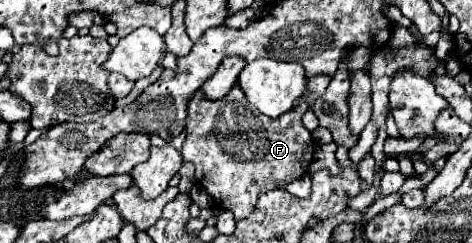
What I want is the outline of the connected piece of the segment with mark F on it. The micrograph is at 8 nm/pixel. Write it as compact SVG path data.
M238 84L222 100L206 100L198 90L188 104L188 136L182 156L196 166L196 182L210 194L214 204L230 210L234 220L242 220L254 212L260 194L282 188L284 182L308 172L316 148L310 132L302 126L302 116L308 108L310 104L300 104L282 118L270 120L248 104Z

